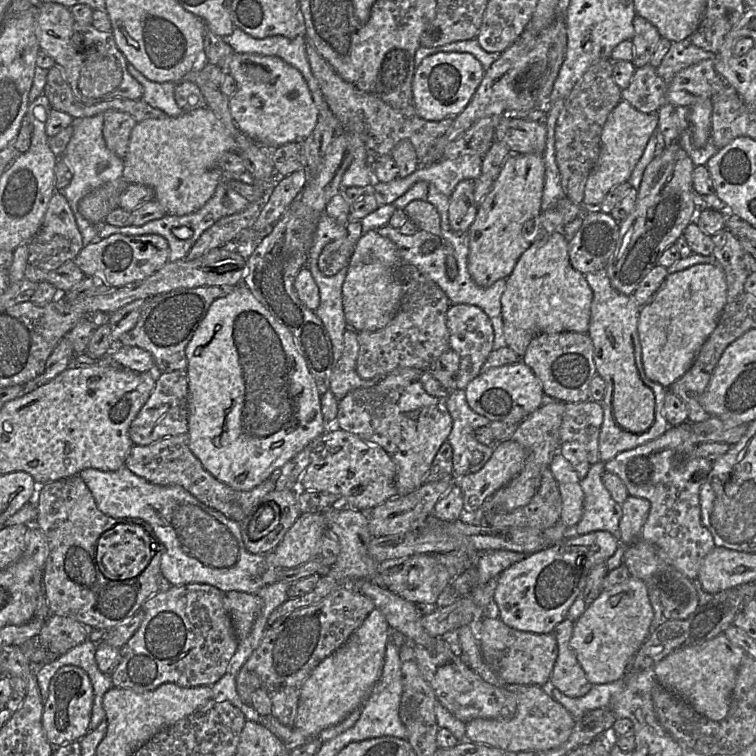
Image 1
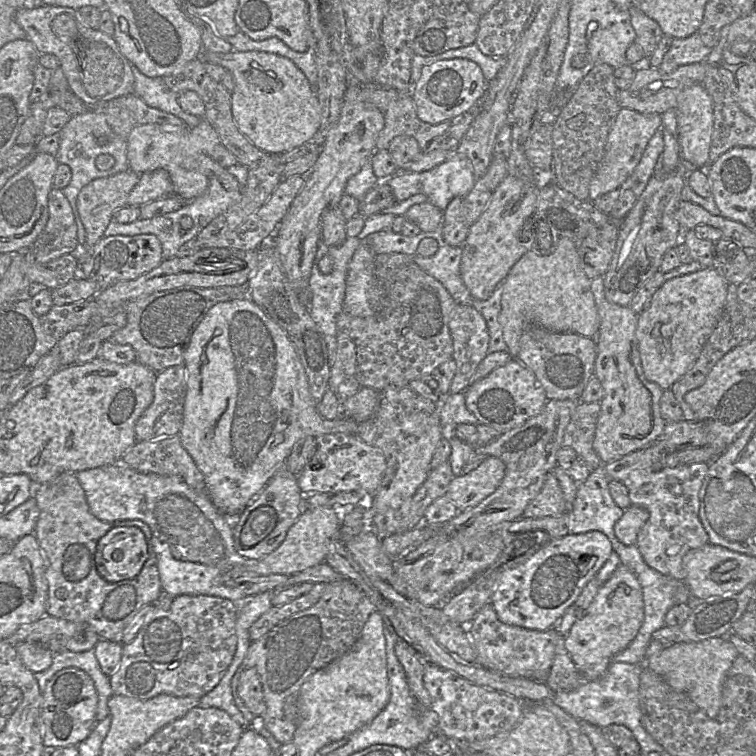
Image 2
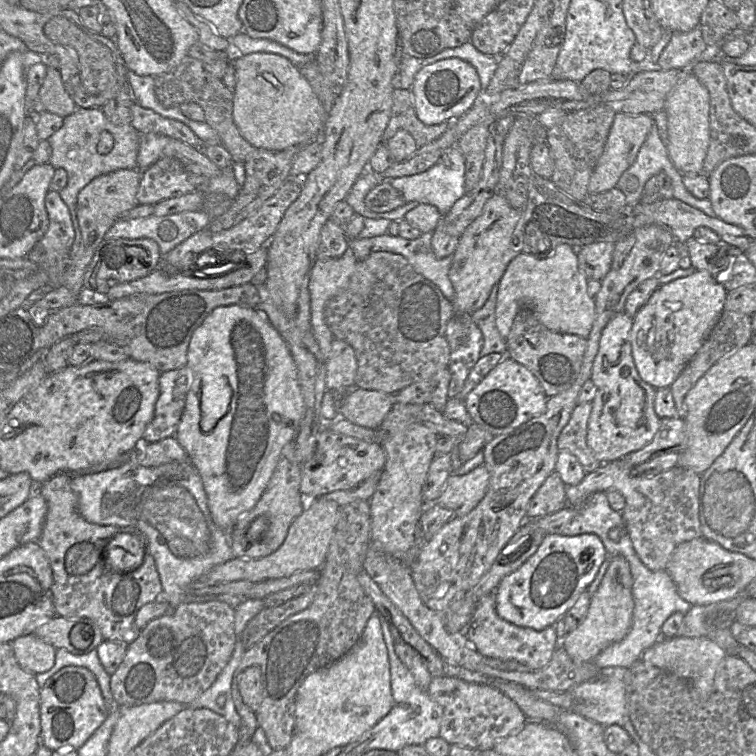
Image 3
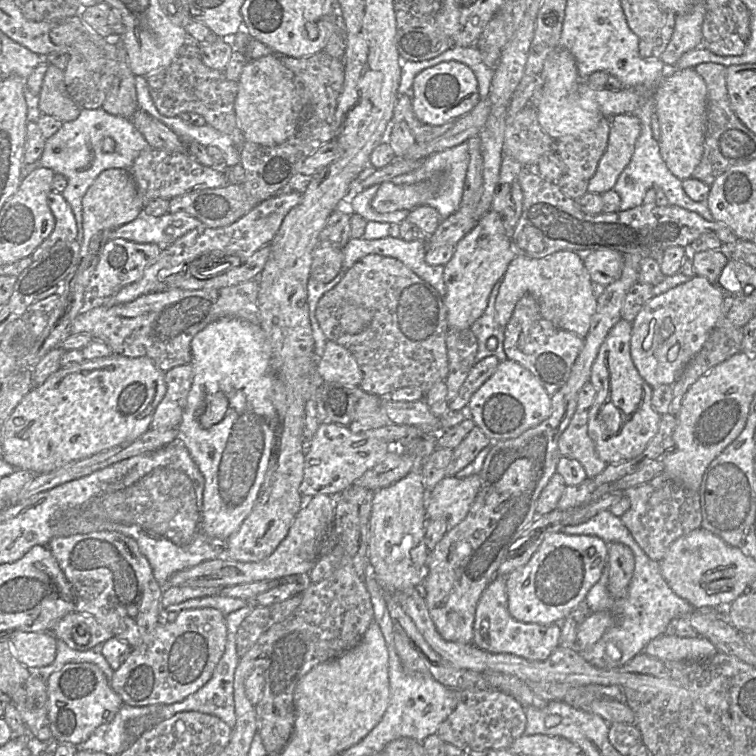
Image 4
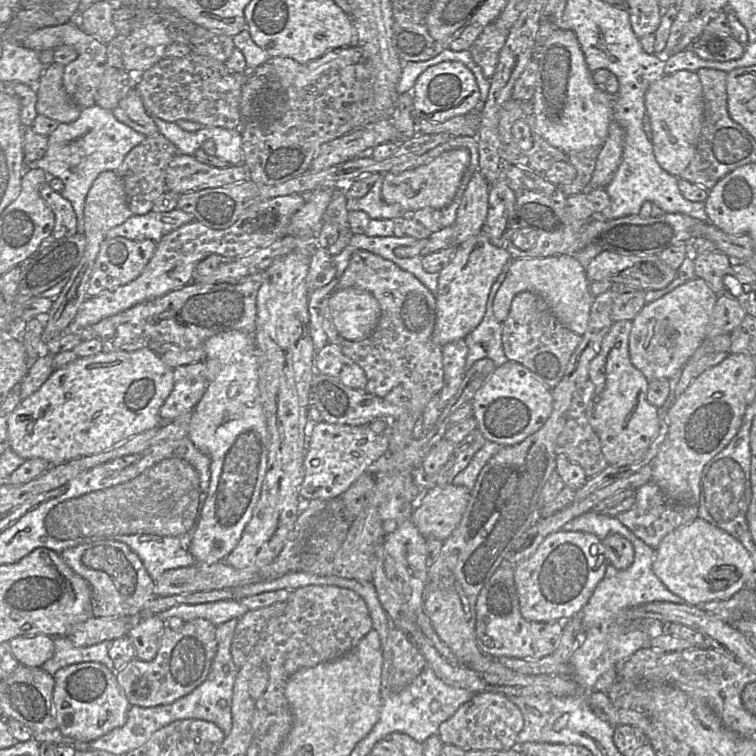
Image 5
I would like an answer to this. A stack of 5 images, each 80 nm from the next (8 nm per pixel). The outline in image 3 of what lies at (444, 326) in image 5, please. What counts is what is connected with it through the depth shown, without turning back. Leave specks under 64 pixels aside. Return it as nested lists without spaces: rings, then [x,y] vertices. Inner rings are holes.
[[[494,194],[480,216],[460,237],[448,274],[455,290],[452,302],[456,313],[472,314],[480,309],[488,300],[493,286],[499,283],[508,264],[520,251],[523,249],[528,254],[532,253],[532,249],[524,243],[517,245],[517,251],[512,248],[512,236],[522,211],[514,209],[505,197]]]

